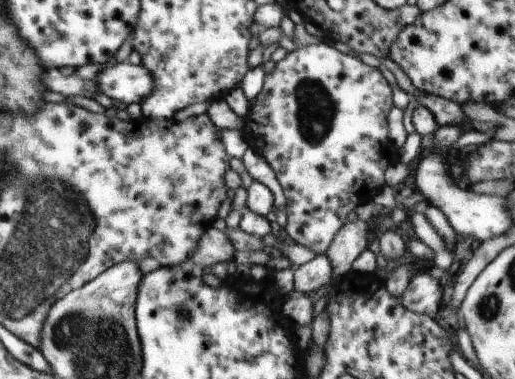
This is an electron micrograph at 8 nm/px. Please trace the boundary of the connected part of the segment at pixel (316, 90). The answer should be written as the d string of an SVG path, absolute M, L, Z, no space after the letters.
M327 40L324 43L319 42L319 44L303 45L301 48L289 52L281 62L276 64L273 72L265 75L261 92L250 102L250 108L244 121L242 134L247 144L249 144L249 147L253 148L258 155L263 156L267 164L271 166L271 170L275 172L275 176L287 199L287 205L285 206L287 214L285 230L297 244L313 250L315 254L327 254L333 238L343 228L343 225L348 222L347 216L355 211L355 208L360 204L373 201L373 198L386 185L385 172L387 172L387 168L391 168L391 166L400 162L399 150L394 147L391 141L387 122L387 116L394 106L392 96L392 87L379 69L363 63L355 54L350 55L349 52L340 52L332 42Z

